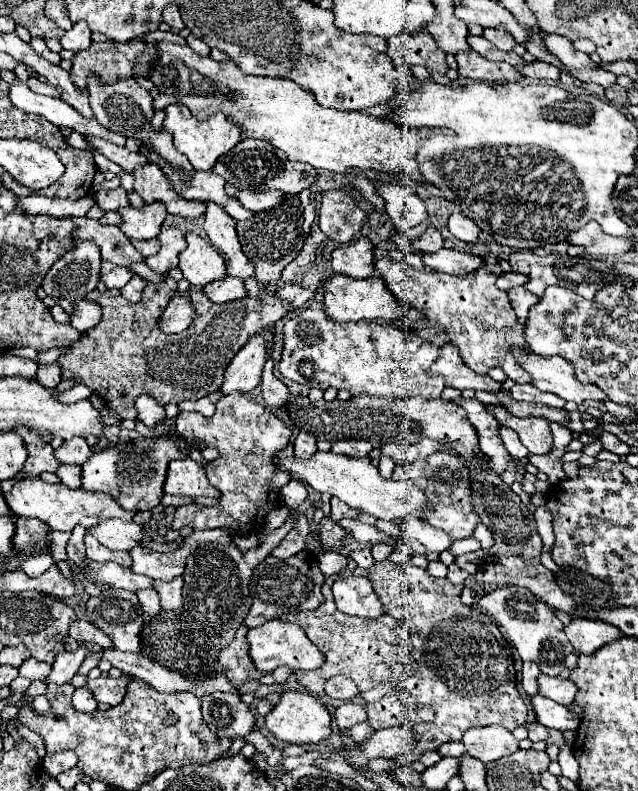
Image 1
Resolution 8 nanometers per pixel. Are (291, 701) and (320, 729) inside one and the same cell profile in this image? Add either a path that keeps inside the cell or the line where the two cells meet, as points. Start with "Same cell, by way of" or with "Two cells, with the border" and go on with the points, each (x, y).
Same cell, by way of (309, 711)

